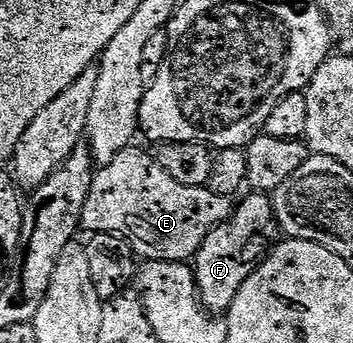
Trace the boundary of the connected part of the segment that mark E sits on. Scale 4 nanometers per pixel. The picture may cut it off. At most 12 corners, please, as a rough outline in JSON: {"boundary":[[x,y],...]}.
{"boundary":[[130,146],[93,178],[86,233],[189,262],[231,203]]}

